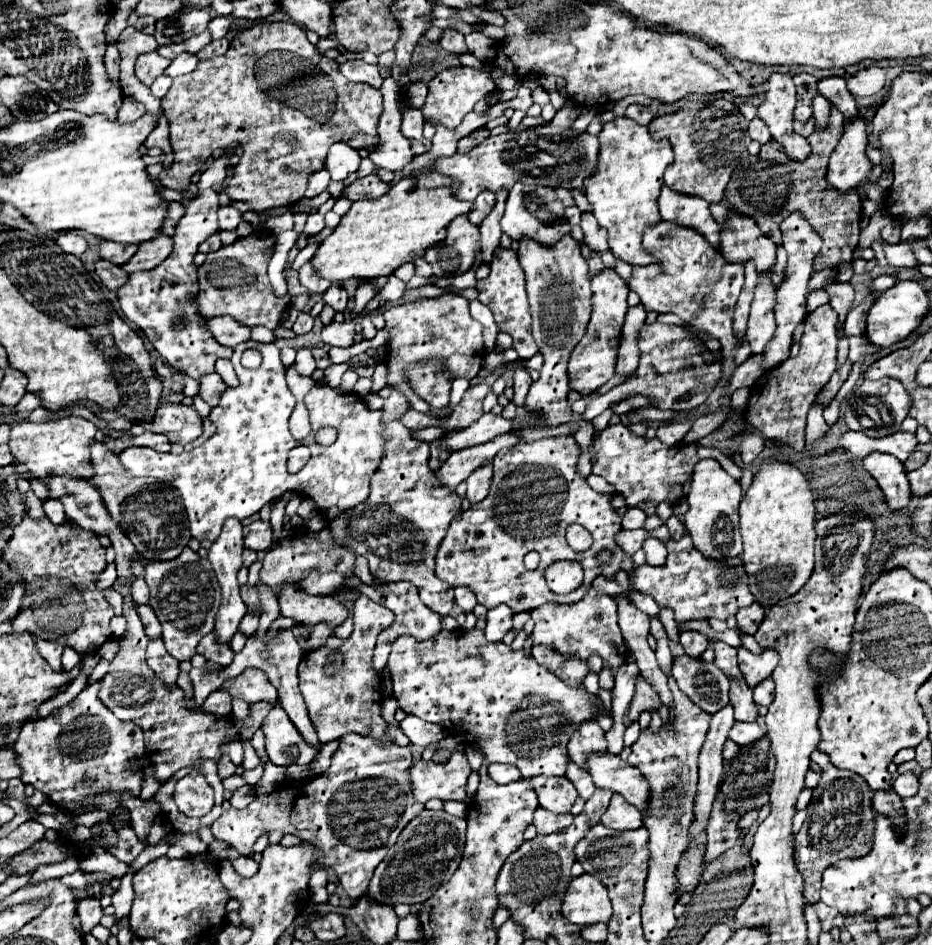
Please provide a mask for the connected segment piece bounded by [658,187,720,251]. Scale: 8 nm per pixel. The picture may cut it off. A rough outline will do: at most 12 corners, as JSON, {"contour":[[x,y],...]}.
{"contour":[[662,187],[664,221],[692,227],[720,251],[720,225],[704,199]]}

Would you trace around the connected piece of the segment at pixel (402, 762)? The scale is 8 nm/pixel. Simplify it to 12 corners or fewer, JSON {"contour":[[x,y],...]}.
{"contour":[[342,735],[316,779],[214,821],[248,857],[268,831],[318,849],[348,897],[424,805],[412,755]]}

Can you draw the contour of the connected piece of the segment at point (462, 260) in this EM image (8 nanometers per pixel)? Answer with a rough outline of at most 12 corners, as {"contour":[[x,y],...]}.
{"contour":[[466,215],[448,225],[446,241],[424,259],[438,277],[440,261],[458,259],[458,271],[474,265],[478,227]]}

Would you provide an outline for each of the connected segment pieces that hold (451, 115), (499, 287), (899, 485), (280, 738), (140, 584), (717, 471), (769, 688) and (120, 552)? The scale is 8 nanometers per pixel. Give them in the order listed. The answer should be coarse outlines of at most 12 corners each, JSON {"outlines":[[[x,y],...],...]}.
{"outlines":[[[446,69],[428,83],[426,123],[456,129],[496,91],[486,71]],[[496,249],[476,283],[522,361],[538,353],[514,249]],[[886,453],[862,465],[878,481],[892,511],[908,507],[912,493],[904,465]],[[282,707],[264,717],[266,753],[274,765],[308,765],[304,743]],[[144,579],[132,583],[136,605],[148,605],[148,585]],[[714,459],[694,467],[684,525],[706,559],[742,553],[740,485]],[[766,679],[754,689],[754,703],[768,707],[774,699],[774,681]],[[120,529],[110,535],[116,551],[118,579],[130,579],[128,557],[134,553],[134,545]]]}

